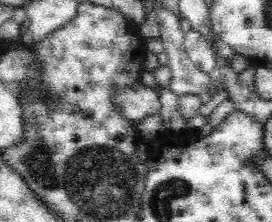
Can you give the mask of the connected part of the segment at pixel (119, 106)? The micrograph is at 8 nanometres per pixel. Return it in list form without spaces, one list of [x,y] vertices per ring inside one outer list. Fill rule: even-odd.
[[[134,82],[130,86],[112,88],[110,101],[114,111],[120,113],[122,119],[132,123],[135,128],[137,123],[149,115],[159,115],[163,109],[158,100],[158,93],[141,82]]]

